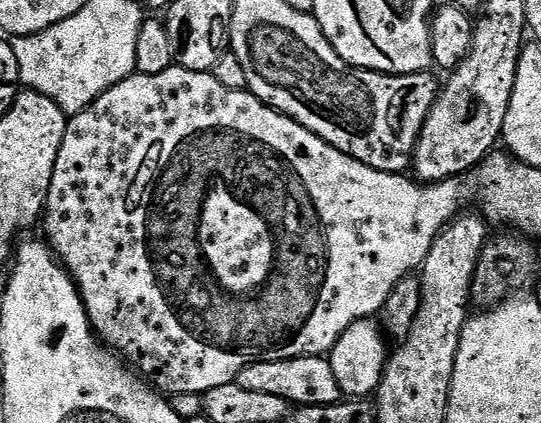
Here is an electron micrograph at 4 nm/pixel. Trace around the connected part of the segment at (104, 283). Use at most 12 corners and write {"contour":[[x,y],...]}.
{"contour":[[174,63],[47,244],[162,394],[328,354],[466,208]]}

